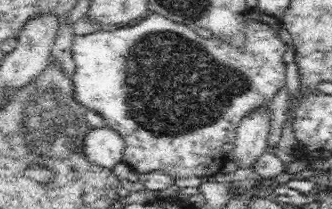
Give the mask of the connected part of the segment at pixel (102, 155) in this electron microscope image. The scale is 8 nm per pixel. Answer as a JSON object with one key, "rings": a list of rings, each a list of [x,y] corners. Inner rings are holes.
{"rings":[[[107,125],[89,129],[83,140],[86,159],[105,168],[111,169],[115,164],[123,163],[123,148],[125,148],[123,137]]]}

